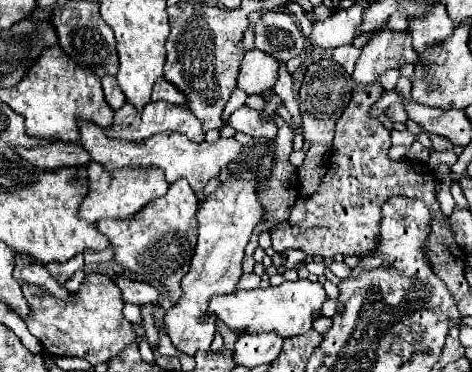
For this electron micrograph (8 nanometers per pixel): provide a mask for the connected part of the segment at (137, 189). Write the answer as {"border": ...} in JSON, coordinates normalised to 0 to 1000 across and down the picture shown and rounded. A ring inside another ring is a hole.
{"border":[[[191,435],[186,478],[191,478],[191,516],[178,532],[165,581],[182,597],[195,597],[195,602],[203,602],[216,586],[254,591],[254,586],[280,581],[297,559],[305,559],[314,543],[347,527],[356,511],[356,489],[347,478],[347,462],[331,457],[331,446],[263,452],[263,457],[246,457],[246,468],[229,468],[229,457],[220,457],[220,446],[212,446],[208,435]]]}

